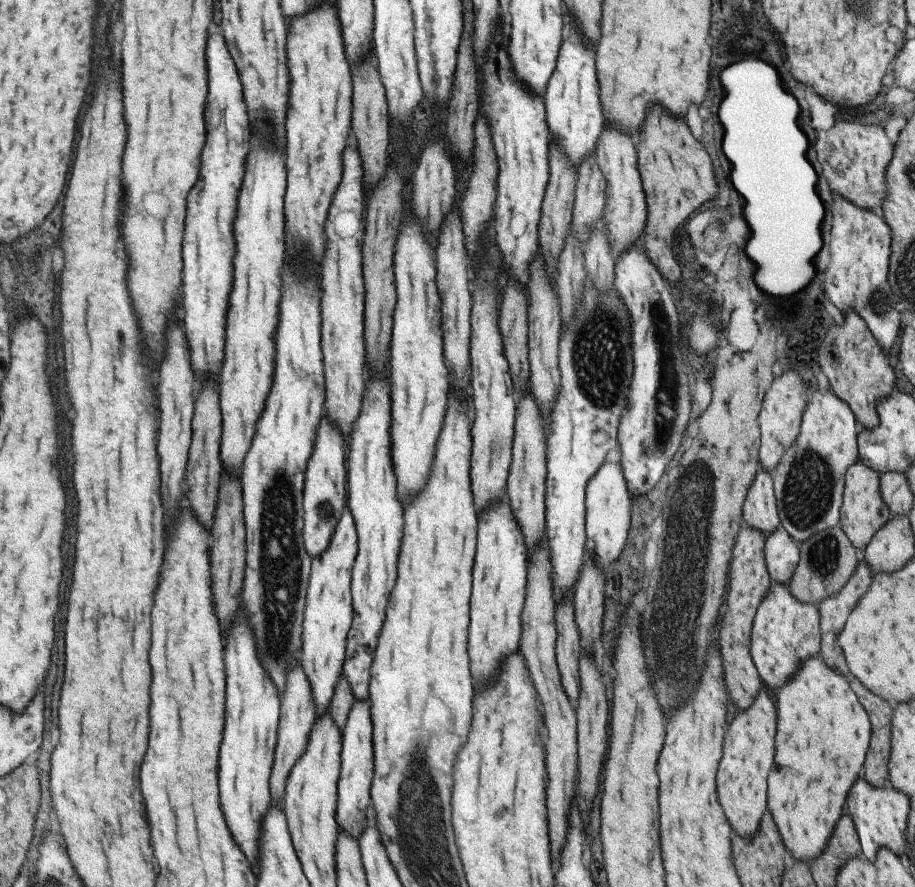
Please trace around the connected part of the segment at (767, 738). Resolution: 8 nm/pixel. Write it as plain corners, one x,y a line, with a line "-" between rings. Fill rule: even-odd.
759,692
749,710
737,714
725,731
721,762
717,768
717,800
731,824
733,832
749,838
757,832
761,814
765,812
765,778
773,764
773,736
775,736
775,710
773,702

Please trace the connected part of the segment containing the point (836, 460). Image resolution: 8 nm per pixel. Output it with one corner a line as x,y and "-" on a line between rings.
815,386
813,389
815,391
813,398
806,403
793,448
789,448
783,454
779,466
770,473
780,526
797,544
803,543
816,532
838,526
842,492
844,491
844,474
858,460
856,436
859,432
859,426
852,416
851,409
832,392
823,394

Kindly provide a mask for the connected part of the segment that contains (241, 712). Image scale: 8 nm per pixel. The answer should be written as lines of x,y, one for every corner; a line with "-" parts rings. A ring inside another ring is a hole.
239,614
233,626
229,628
229,636
223,648
225,730
223,730
223,740
219,748
219,760
217,760
221,812
231,832
233,844
241,848
241,854
247,858
249,866
255,866
257,862
255,840
259,838
259,826
270,809
268,778
272,771
280,713
276,688
261,668
255,656
256,648
253,642
251,630
245,626
243,614

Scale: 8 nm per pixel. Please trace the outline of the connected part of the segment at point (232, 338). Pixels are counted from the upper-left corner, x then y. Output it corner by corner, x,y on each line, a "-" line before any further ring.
249,138
249,156
241,192
237,196
237,218
233,224
235,258
233,290
225,328
225,360
219,378
221,408
221,466
227,474
239,476
241,462
255,434
255,424
263,410
273,380
277,304
281,298
283,264
283,190
285,166
279,152
269,150
269,140

